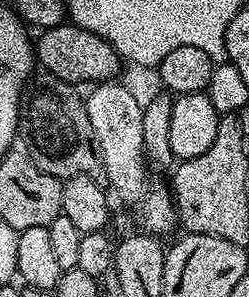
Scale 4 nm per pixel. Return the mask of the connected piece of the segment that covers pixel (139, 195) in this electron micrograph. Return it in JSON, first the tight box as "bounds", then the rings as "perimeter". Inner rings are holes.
{"bounds":[84,82,175,234],"perimeter":[[[101,82],[92,89],[90,96],[84,97],[87,118],[91,118],[91,130],[97,139],[97,149],[101,151],[101,161],[105,167],[104,179],[109,180],[108,187],[121,195],[121,200],[137,215],[137,220],[142,229],[149,234],[162,234],[175,228],[175,209],[173,207],[173,194],[168,183],[156,180],[152,176],[150,165],[145,159],[143,150],[143,114],[141,113],[142,101],[137,101],[123,85],[118,82]]]}

